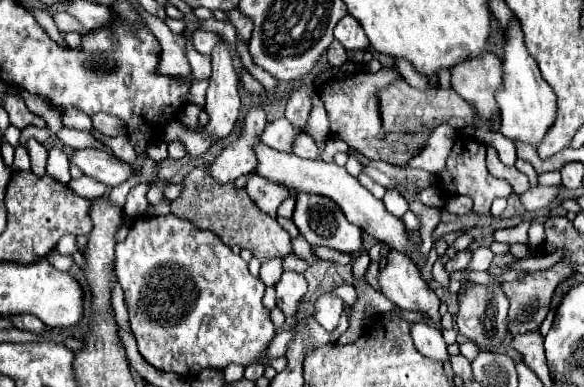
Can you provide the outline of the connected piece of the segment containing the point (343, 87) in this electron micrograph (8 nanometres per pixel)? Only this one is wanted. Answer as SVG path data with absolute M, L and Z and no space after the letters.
M385 67L385 69L379 69L377 73L359 71L345 79L333 77L321 85L319 97L329 115L331 135L335 139L343 139L349 147L357 149L371 161L387 161L393 165L407 165L415 155L419 155L427 147L431 129L421 127L419 131L413 131L413 133L385 133L383 131L377 93L383 87L391 85L395 79L401 79L401 73L395 71L395 67Z

